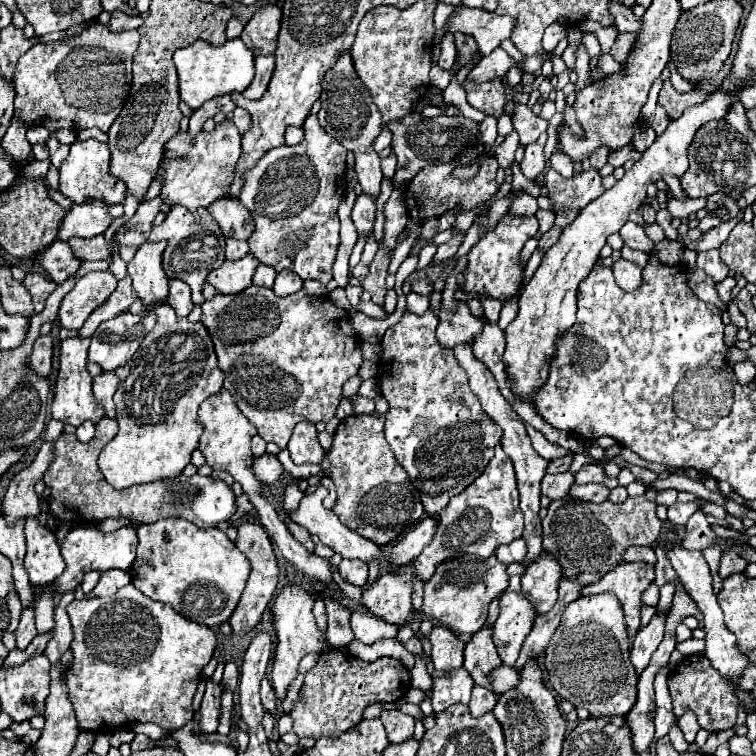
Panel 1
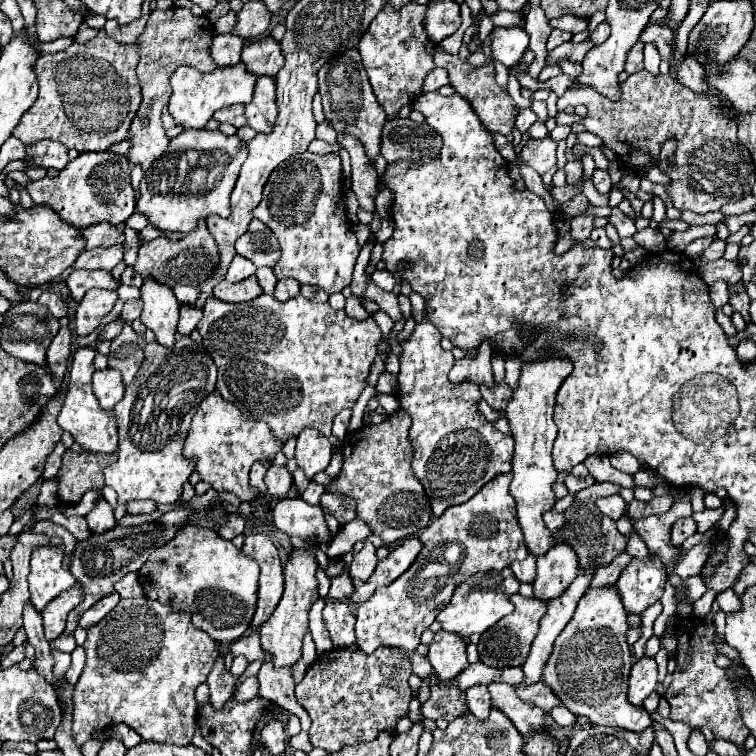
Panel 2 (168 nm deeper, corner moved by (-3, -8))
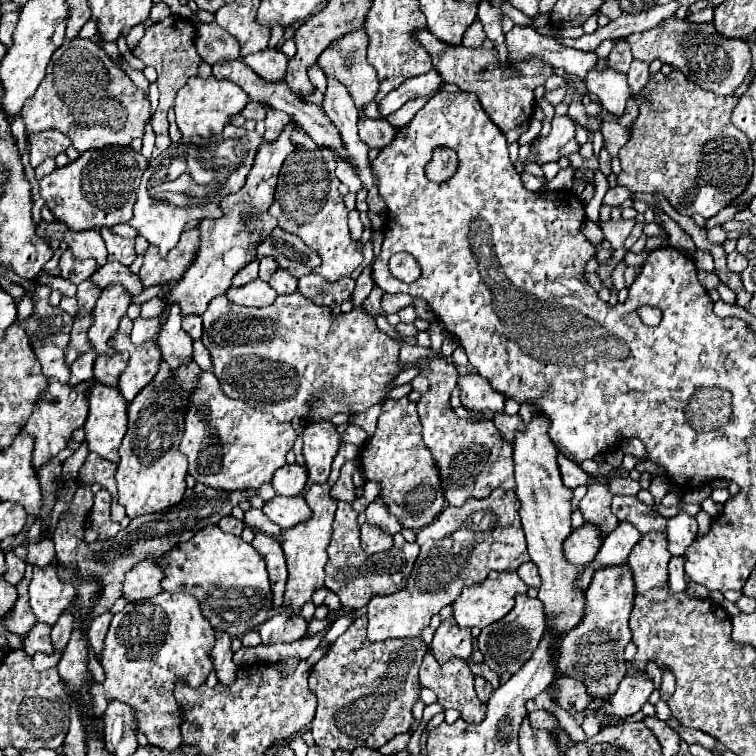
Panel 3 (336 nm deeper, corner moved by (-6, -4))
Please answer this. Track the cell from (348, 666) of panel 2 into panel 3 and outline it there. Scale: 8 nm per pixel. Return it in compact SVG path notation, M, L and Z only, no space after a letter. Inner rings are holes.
M366 616L356 618L331 645L320 662L312 668L312 674L310 674L310 688L318 696L318 712L310 726L316 744L322 748L332 748L332 750L342 748L350 752L358 746L370 746L378 750L396 734L408 732L414 722L412 706L420 700L420 688L422 688L418 680L418 670L428 650L430 648L428 644L422 642L422 638L370 642L366 640Z

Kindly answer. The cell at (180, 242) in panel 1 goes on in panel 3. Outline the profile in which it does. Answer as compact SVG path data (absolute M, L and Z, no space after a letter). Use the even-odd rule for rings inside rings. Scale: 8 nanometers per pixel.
M198 228L184 230L178 246L172 248L172 252L168 252L164 258L160 256L158 248L148 246L144 254L144 264L140 268L142 282L146 286L166 284L166 282L176 284L192 264L196 250L198 250Z

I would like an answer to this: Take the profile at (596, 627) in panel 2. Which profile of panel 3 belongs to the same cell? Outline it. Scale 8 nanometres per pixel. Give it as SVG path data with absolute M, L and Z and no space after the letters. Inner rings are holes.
M626 564L602 566L594 572L592 582L586 590L586 616L584 620L566 634L562 640L562 656L558 668L572 678L578 678L594 694L596 700L608 700L618 688L618 682L626 676L624 648L630 642L628 616L634 606L634 578Z

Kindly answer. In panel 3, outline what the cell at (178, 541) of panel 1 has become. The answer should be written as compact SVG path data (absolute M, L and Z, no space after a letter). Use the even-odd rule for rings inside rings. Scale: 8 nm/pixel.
M206 526L188 542L166 552L164 570L166 578L162 580L162 588L172 594L186 592L196 596L210 624L230 636L240 638L246 632L256 630L268 620L268 612L272 614L272 588L264 558L252 544L222 532L218 526Z

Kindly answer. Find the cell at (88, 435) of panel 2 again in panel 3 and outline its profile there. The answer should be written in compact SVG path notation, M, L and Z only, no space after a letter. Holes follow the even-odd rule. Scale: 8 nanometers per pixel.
M96 384L88 392L90 414L84 424L86 442L104 460L118 462L118 448L128 430L128 402L114 386Z

